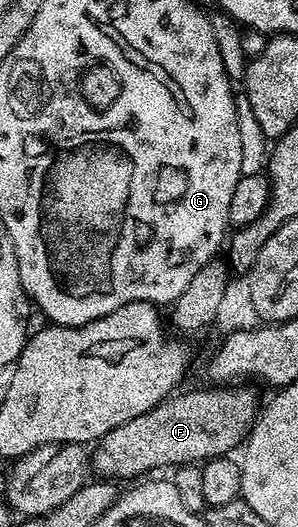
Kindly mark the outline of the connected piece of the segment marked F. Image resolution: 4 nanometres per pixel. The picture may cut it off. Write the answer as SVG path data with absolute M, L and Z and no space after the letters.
M204 385L201 391L188 391L185 395L173 394L158 404L154 409L142 413L142 417L134 417L134 421L126 421L126 425L118 425L110 429L95 444L90 455L90 467L97 476L108 481L121 481L156 473L159 467L175 468L185 463L199 464L201 461L219 459L239 448L248 438L252 424L256 422L258 403L256 395L248 385Z

